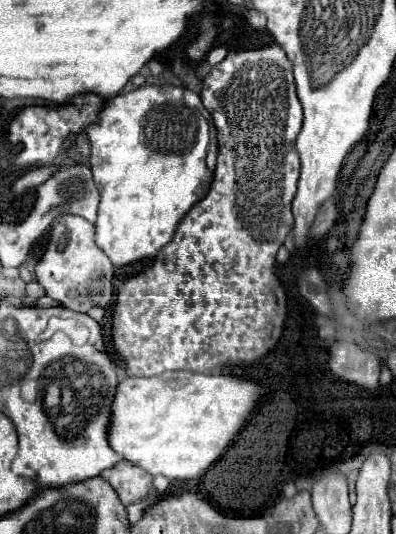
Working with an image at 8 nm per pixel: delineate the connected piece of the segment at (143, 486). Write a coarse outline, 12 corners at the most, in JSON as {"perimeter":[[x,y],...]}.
{"perimeter":[[125,461],[103,477],[125,507],[145,499],[157,503],[153,477]]}

